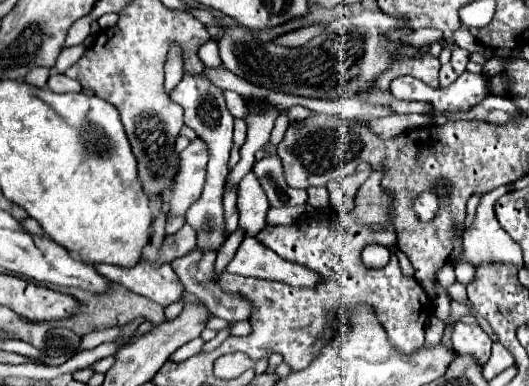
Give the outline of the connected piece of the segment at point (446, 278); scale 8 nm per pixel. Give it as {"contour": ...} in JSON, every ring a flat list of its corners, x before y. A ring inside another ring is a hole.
{"contour":[[448,262,442,270,440,270,440,274,438,274,440,278,438,278,438,284,442,286,442,290,446,292,446,296,450,298,450,294,448,294,448,286,452,286,454,282,456,282,456,276,454,276,454,266]]}

